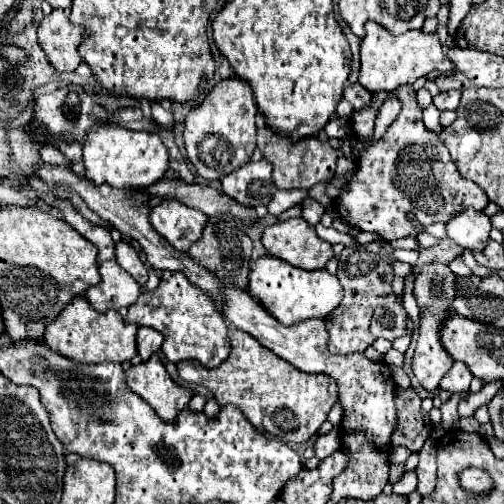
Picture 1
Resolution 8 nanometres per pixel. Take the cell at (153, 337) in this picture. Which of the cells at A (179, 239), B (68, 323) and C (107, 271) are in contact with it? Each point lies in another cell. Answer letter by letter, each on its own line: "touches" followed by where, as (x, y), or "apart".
A: apart
B: touches (135, 340)
C: apart

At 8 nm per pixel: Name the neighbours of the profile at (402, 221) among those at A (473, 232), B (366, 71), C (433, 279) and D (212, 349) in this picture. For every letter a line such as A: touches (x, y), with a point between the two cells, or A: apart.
A: touches (462, 211)
B: touches (393, 90)
C: apart
D: apart

